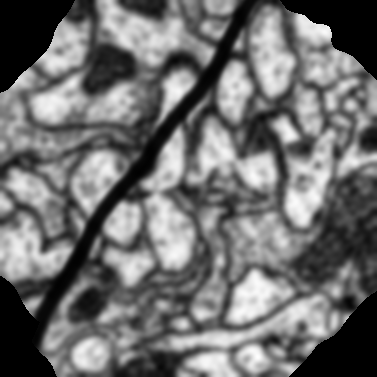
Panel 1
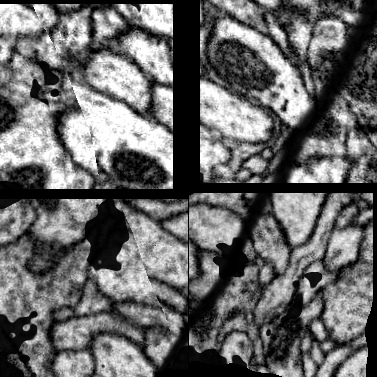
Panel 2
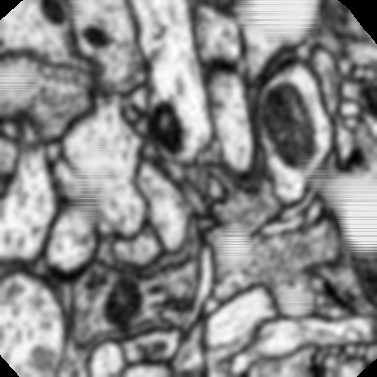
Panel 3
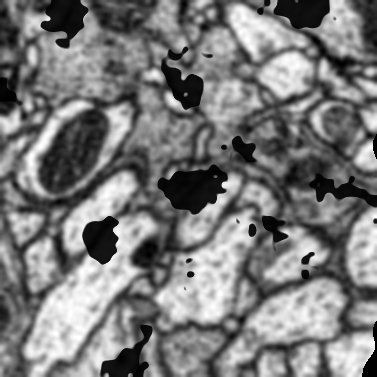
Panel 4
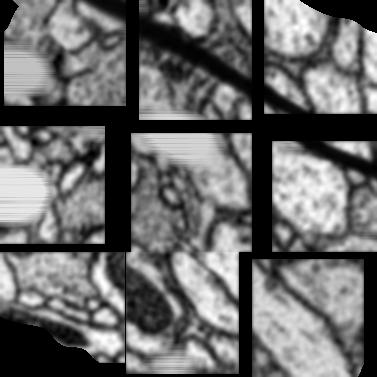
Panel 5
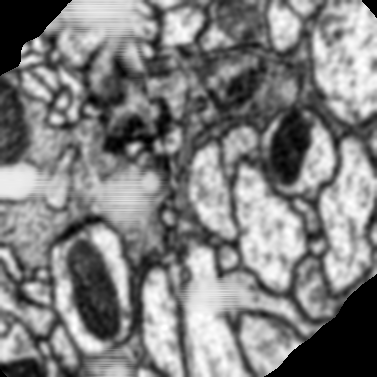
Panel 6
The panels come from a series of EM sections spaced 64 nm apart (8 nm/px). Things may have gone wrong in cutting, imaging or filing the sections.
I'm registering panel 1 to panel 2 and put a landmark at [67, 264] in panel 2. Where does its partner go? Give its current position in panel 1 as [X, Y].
[68, 126]

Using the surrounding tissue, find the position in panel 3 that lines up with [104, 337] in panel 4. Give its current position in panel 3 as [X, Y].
[121, 31]

